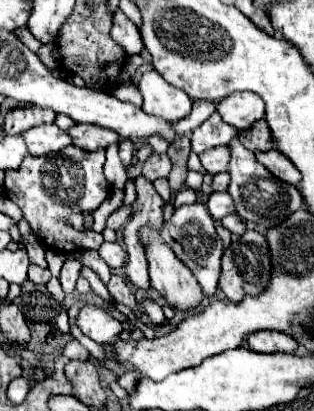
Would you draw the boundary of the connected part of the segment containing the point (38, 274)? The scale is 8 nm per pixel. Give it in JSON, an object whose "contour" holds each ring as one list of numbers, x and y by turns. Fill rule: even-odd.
{"contour":[[30,263,28,267,28,279,30,279,32,283,48,283,50,271,48,271,48,269,42,269,42,267,34,265,34,263]]}

